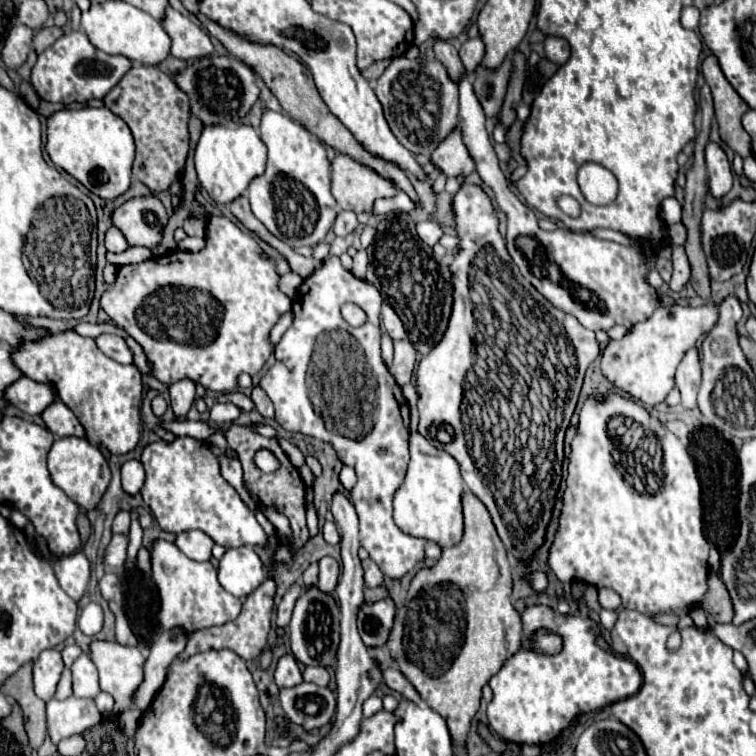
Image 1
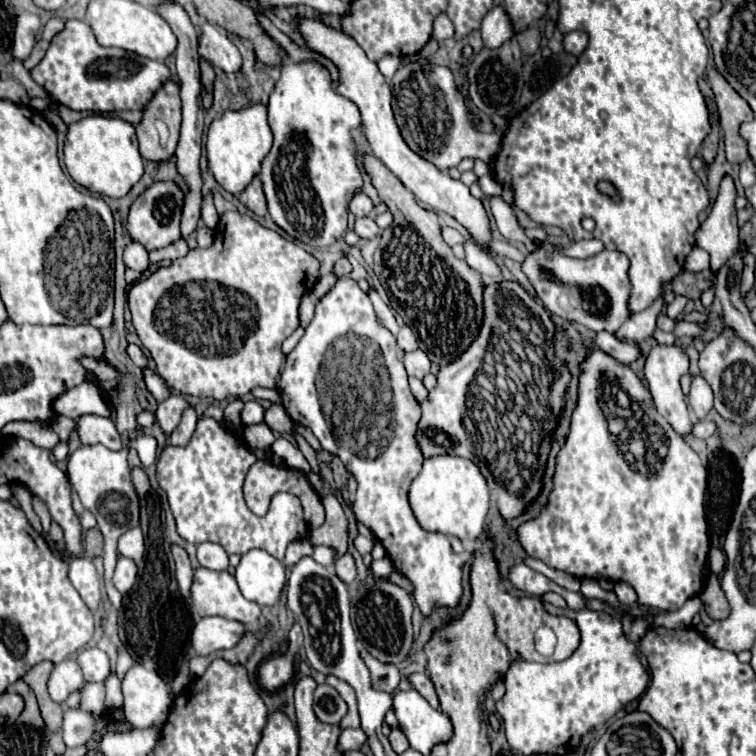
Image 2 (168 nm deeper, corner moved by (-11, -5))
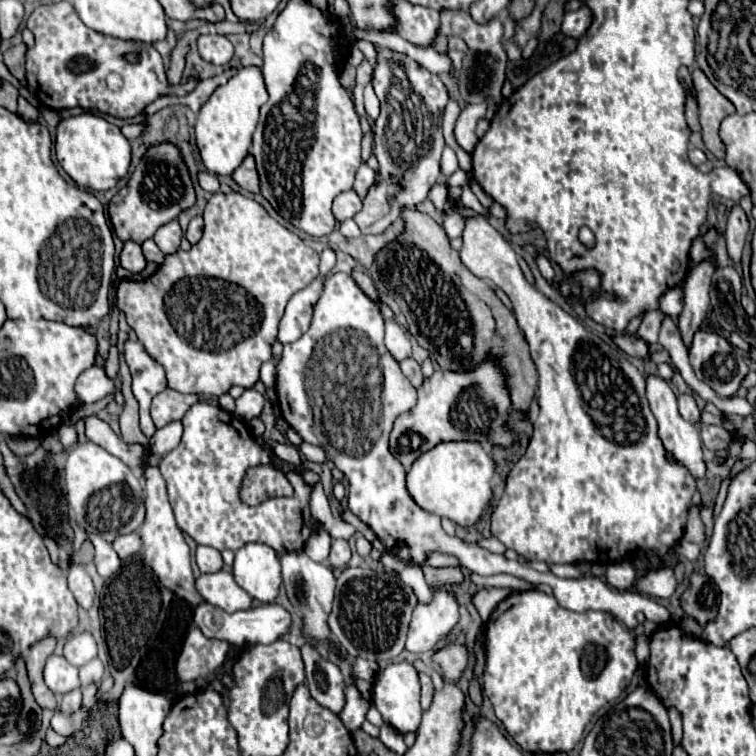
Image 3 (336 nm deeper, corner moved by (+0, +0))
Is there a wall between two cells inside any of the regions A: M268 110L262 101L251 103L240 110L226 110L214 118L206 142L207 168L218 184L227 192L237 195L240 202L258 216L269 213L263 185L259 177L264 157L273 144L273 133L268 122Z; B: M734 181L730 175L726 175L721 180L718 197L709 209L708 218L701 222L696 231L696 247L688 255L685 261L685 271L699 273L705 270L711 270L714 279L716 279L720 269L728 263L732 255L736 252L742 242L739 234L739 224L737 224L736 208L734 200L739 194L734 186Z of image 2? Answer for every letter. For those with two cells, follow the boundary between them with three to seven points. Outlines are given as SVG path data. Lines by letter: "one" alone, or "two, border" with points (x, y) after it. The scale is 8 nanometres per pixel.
A: two, border (258, 175), (247, 185), (237, 195)
B: two, border (696, 247), (701, 247), (708, 254), (709, 268)

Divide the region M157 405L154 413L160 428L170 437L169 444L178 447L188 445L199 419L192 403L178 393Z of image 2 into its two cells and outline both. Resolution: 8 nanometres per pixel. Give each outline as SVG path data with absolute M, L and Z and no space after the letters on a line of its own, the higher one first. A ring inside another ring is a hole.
M179 393L176 396L169 396L167 400L157 404L155 415L160 428L167 437L174 434L176 427L182 419L185 409L192 406L192 403L185 400Z
M194 406L185 409L181 421L176 427L174 434L170 437L169 444L178 447L188 445L196 429L198 419L199 417L196 414Z

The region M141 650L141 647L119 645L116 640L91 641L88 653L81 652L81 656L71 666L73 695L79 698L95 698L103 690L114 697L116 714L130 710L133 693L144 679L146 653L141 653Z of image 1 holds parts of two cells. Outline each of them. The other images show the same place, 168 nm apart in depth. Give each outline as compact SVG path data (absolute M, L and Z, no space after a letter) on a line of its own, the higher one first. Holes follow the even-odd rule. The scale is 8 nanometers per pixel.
M95 639L89 643L88 657L93 660L93 665L97 668L101 690L114 697L114 712L118 715L130 710L133 693L144 679L143 666L146 661L146 653L145 651L141 653L141 650L141 647L119 645L116 640Z
M88 653L81 656L71 666L73 695L79 698L95 698L101 692L99 674Z

